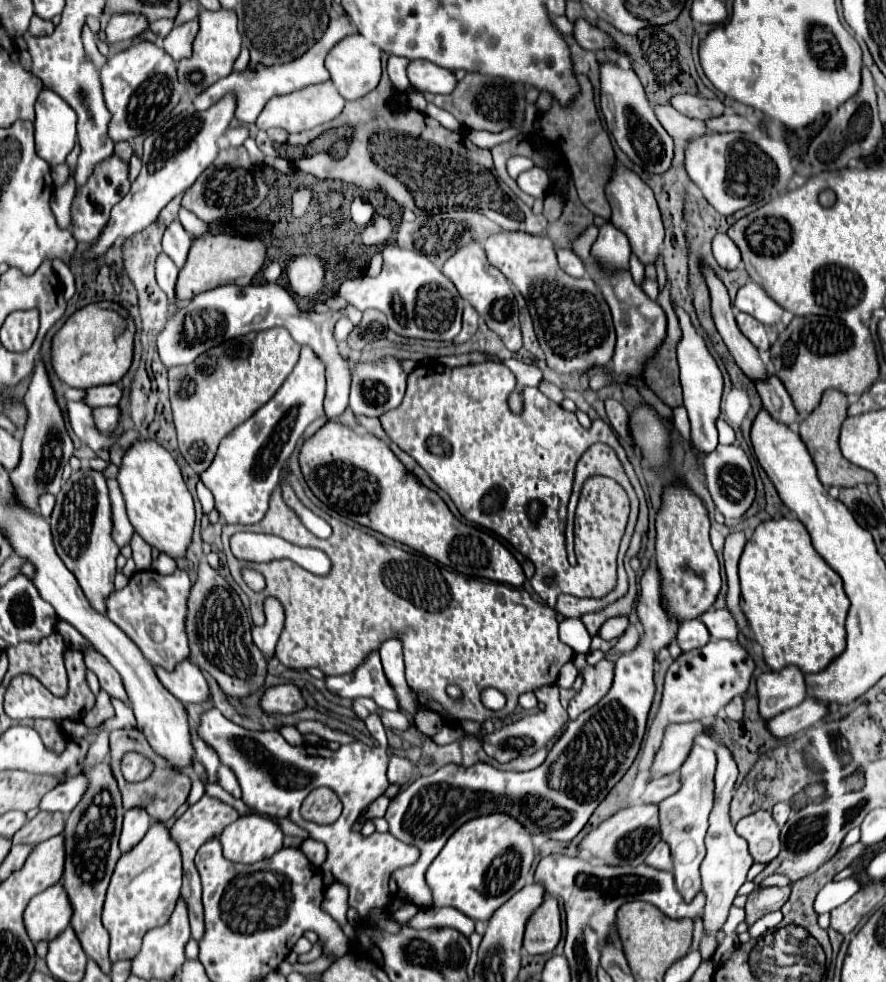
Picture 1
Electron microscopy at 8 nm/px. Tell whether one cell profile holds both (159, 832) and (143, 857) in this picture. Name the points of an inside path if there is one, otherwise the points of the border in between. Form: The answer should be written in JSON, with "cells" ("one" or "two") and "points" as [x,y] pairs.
{"cells":"one","points":[[142,856]]}

